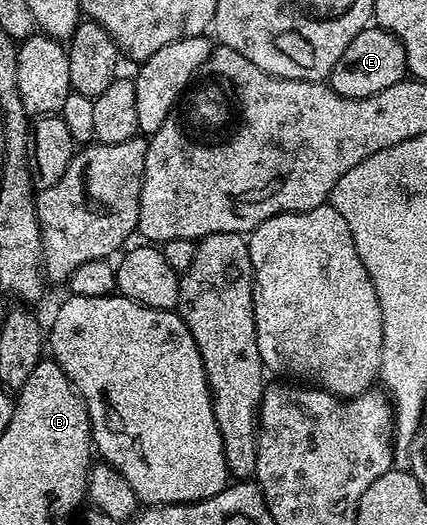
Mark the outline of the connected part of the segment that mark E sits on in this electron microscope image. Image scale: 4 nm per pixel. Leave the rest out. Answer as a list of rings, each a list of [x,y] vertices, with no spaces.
[[[370,25],[364,27],[343,49],[343,57],[335,61],[327,80],[335,93],[348,99],[362,99],[371,97],[375,93],[383,93],[383,89],[391,89],[391,85],[401,82],[406,78],[405,50],[403,45],[389,31],[382,27]]]

